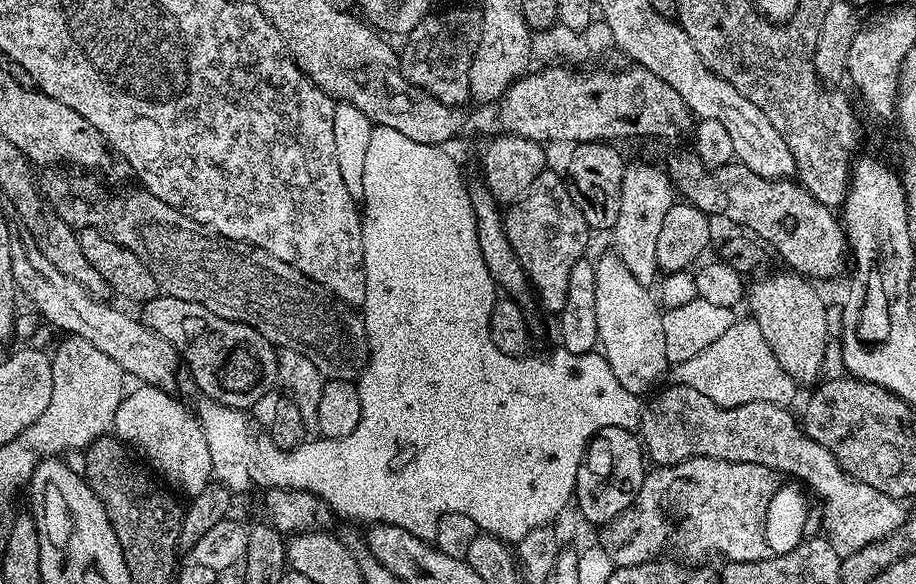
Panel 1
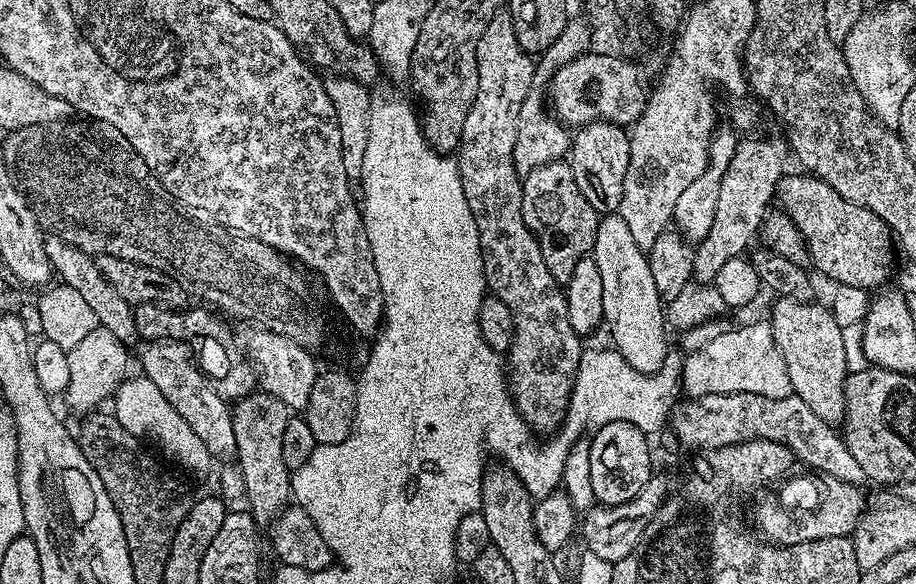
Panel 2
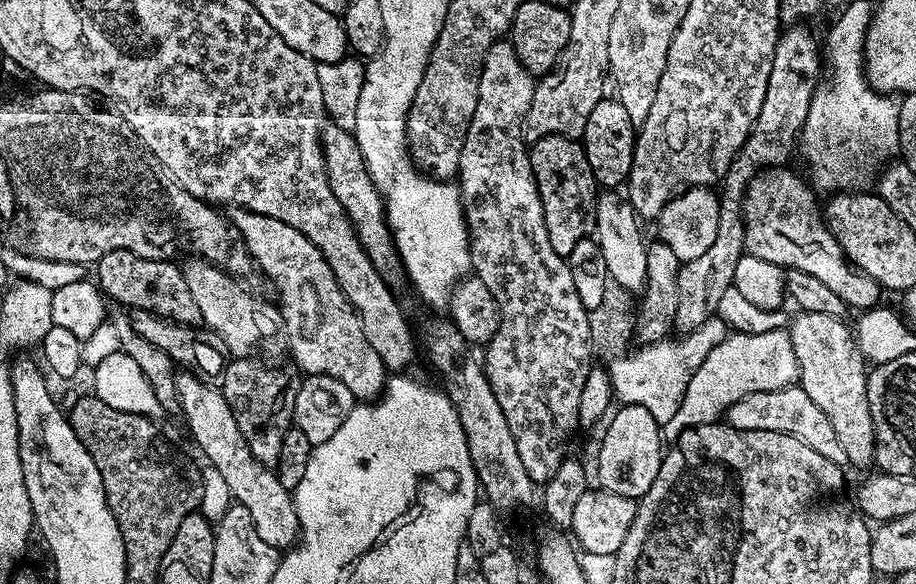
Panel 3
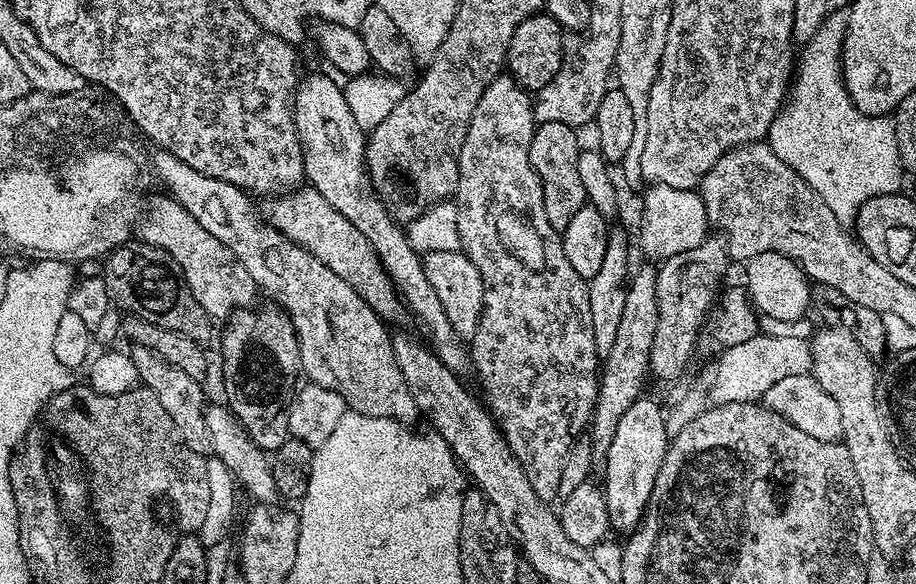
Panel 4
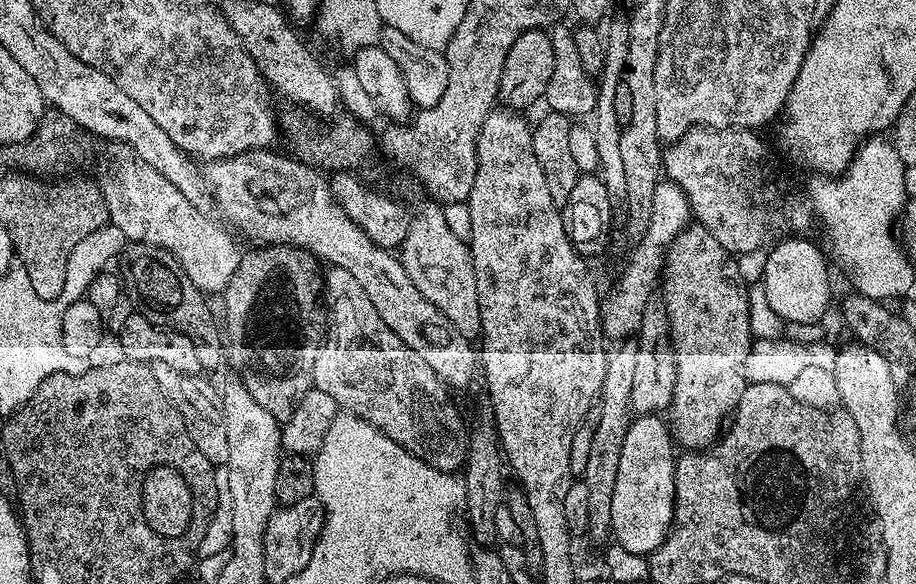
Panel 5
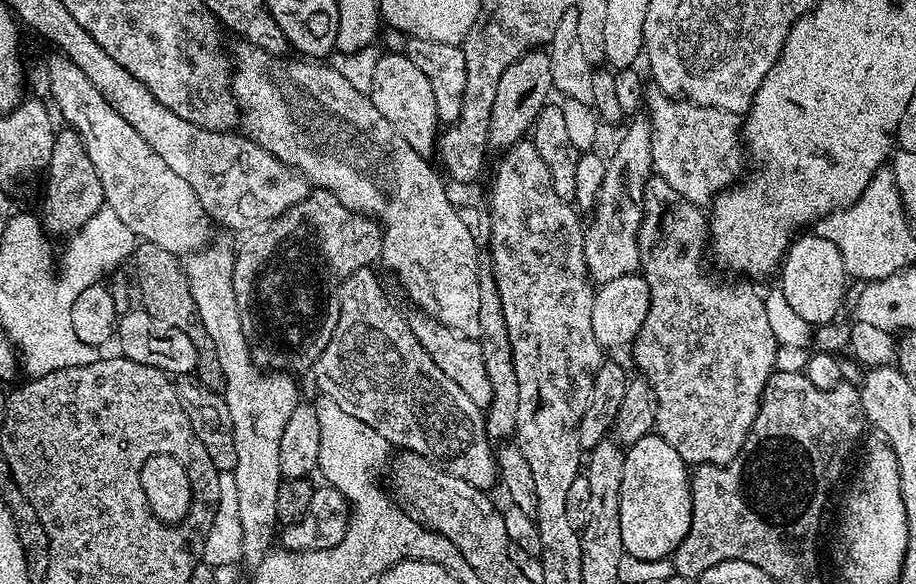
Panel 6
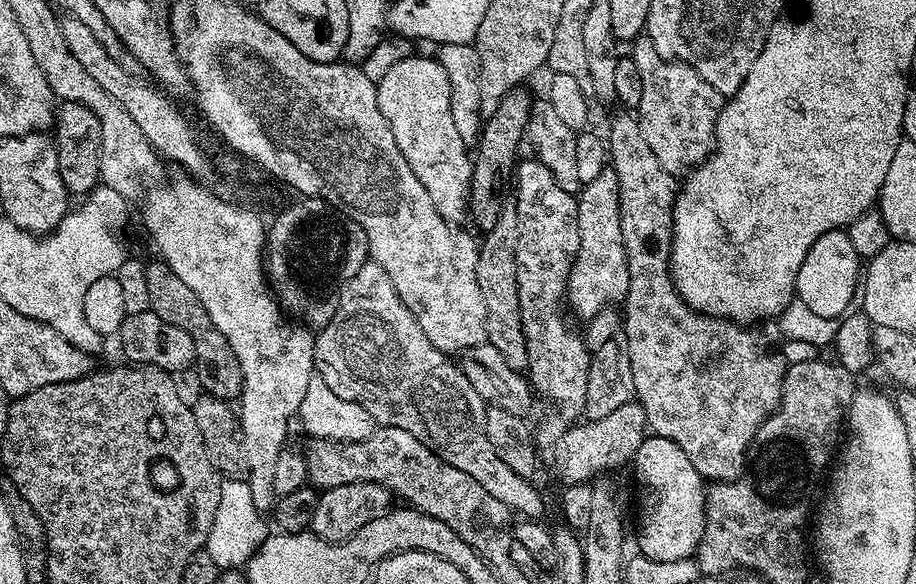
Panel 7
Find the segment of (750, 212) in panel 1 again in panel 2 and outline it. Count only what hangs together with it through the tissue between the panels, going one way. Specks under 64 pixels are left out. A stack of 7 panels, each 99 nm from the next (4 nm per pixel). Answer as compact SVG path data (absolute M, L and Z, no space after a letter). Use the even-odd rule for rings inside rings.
M785 174L776 188L775 199L784 215L790 217L808 247L811 267L829 276L837 286L854 286L867 290L879 289L892 272L894 233L888 223L874 210L844 200L817 176Z

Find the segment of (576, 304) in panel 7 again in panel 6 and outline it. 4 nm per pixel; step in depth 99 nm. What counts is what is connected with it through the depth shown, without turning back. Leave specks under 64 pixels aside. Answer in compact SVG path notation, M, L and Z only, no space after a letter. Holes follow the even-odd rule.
M644 114L633 115L627 124L628 129L616 144L616 153L610 156L606 178L602 178L602 190L596 196L595 208L590 212L592 221L589 224L587 221L584 228L588 274L600 286L640 270L638 230L644 213L644 191L649 178L654 175L652 127Z

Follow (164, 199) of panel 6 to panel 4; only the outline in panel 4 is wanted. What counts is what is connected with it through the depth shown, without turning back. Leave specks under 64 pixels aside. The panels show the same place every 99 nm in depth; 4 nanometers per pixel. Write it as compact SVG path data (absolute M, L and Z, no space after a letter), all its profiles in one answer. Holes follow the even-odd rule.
M165 198L149 203L148 217L138 224L139 239L145 244L153 244L155 248L166 250L178 262L182 274L186 278L186 286L190 286L190 294L206 310L213 321L224 322L228 317L253 307L252 299L258 296L254 278L246 274L246 266L238 262L238 258L214 234L202 230L198 222L185 210L177 200Z

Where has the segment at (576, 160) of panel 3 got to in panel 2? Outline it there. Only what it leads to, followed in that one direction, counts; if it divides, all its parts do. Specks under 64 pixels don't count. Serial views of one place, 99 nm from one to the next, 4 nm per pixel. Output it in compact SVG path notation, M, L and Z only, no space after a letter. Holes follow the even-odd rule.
M563 159L538 166L522 180L522 218L526 226L535 234L538 246L542 250L542 259L546 270L556 279L557 284L567 286L574 266L583 256L589 255L598 234L601 213L586 202L578 182L574 182L571 163Z

